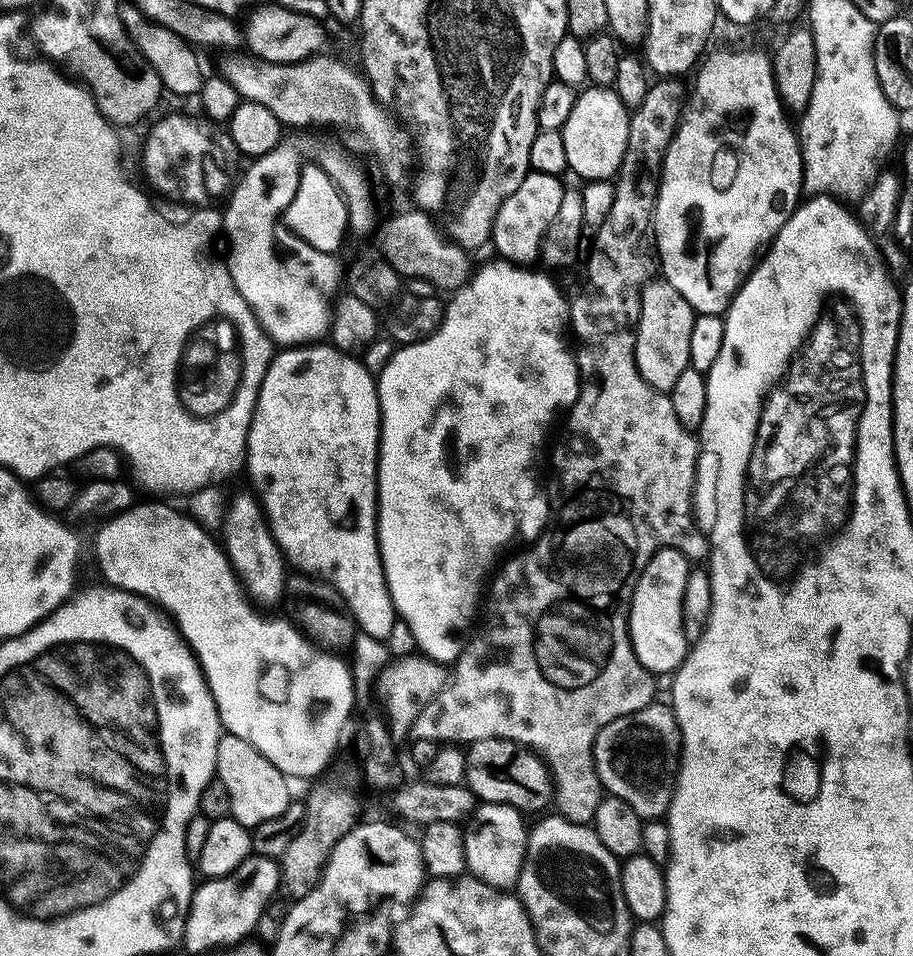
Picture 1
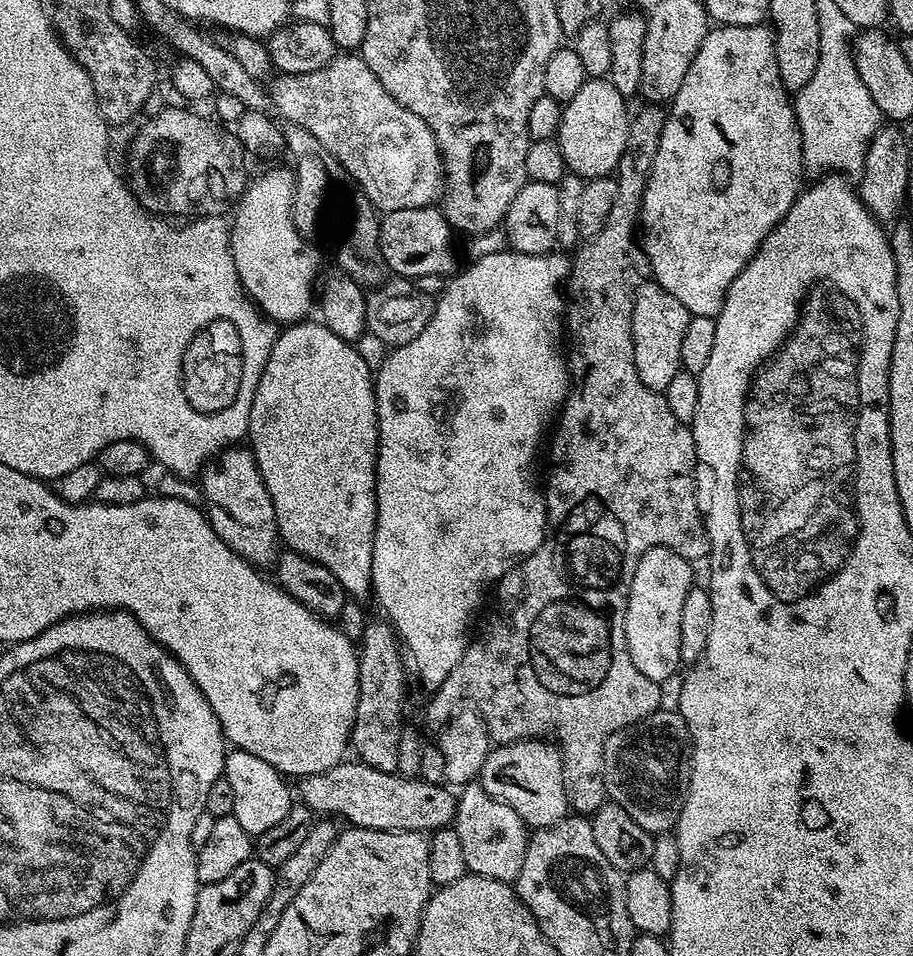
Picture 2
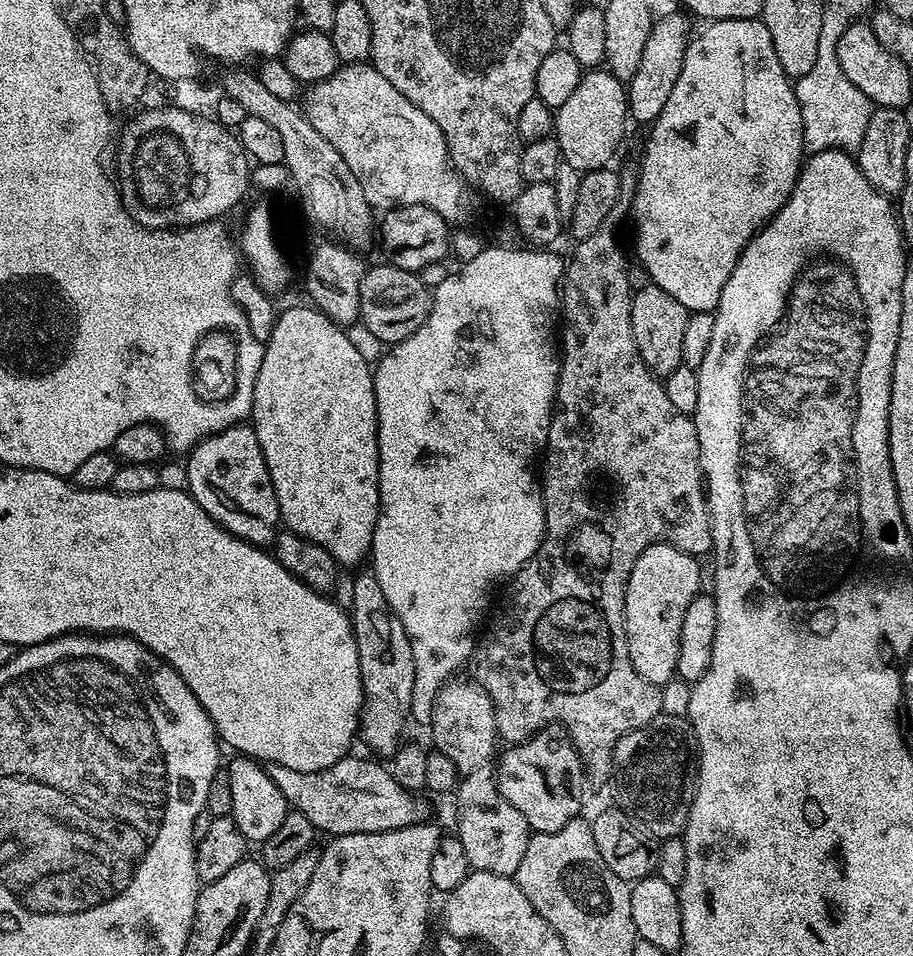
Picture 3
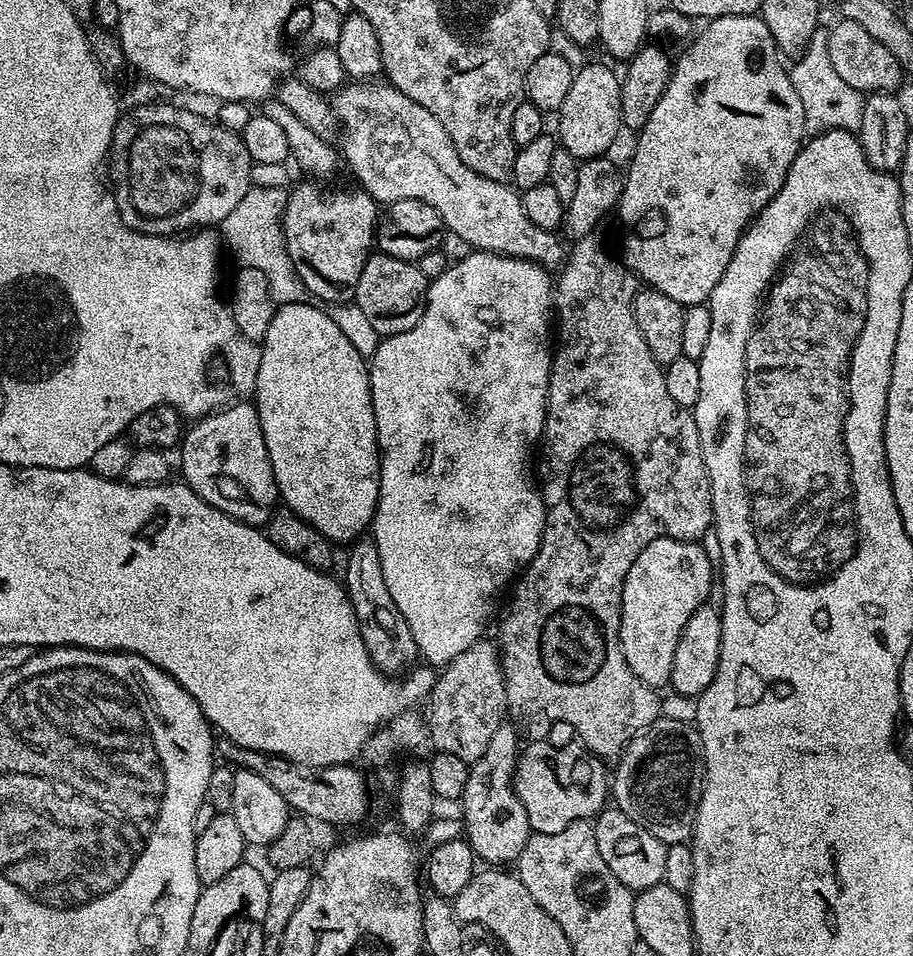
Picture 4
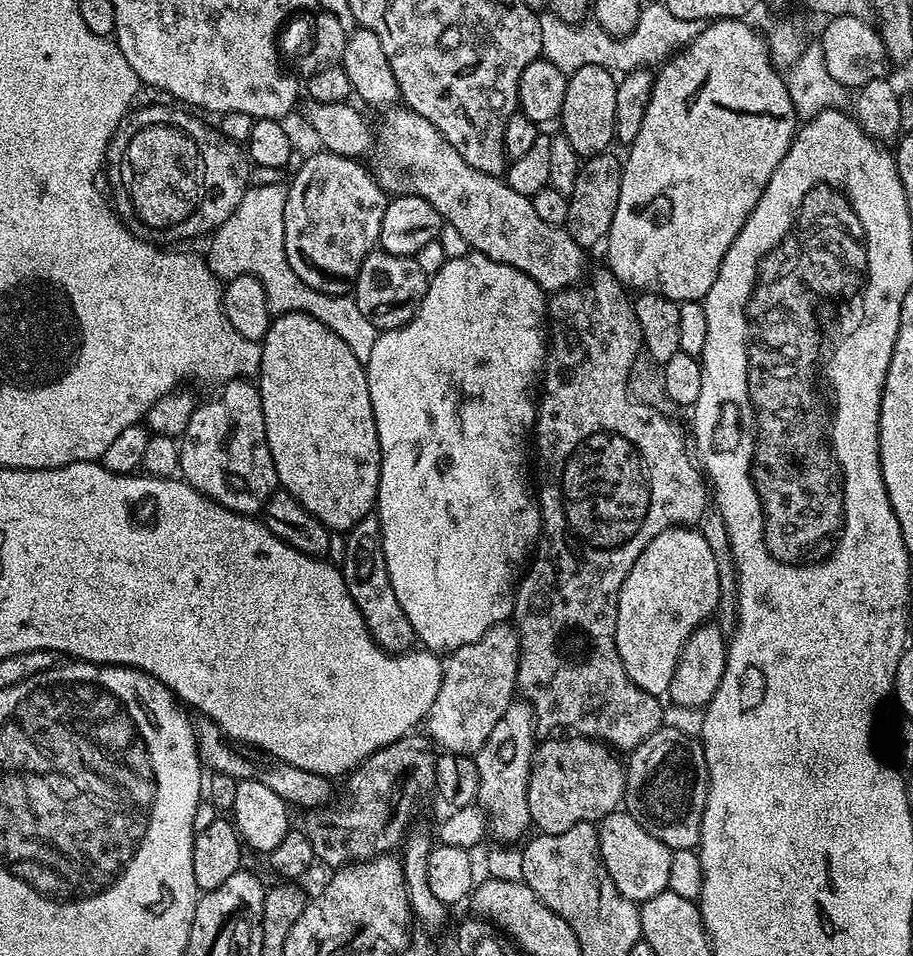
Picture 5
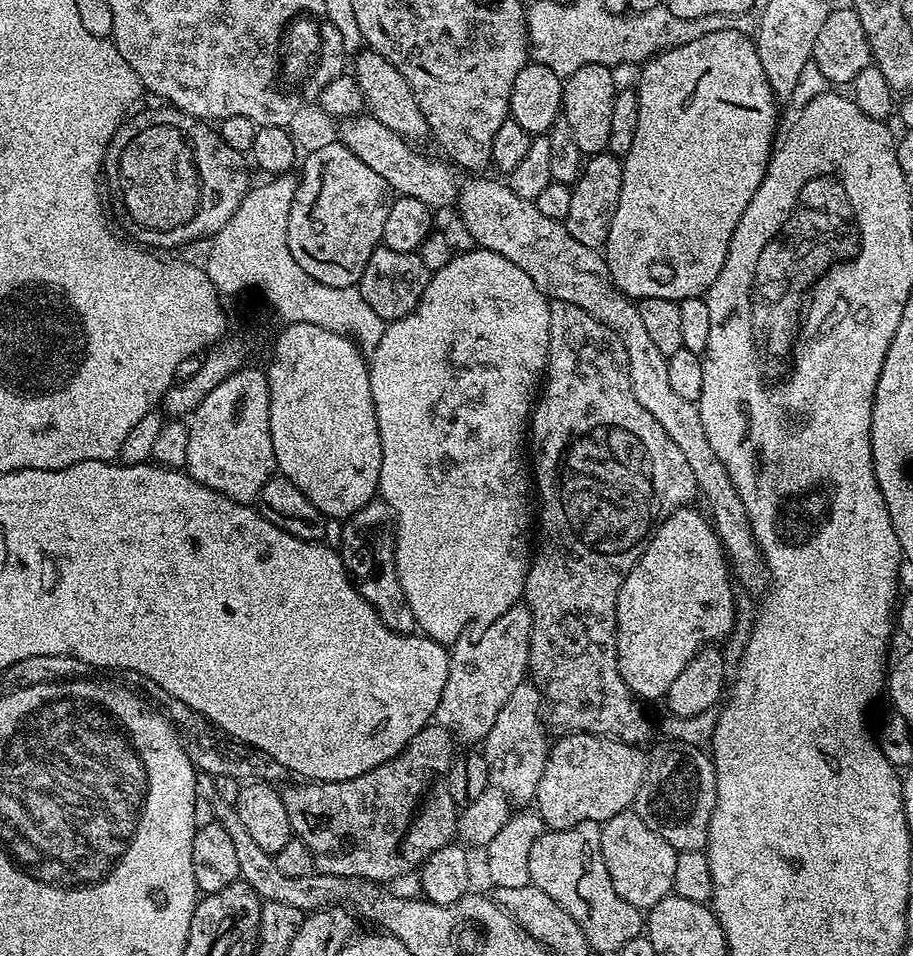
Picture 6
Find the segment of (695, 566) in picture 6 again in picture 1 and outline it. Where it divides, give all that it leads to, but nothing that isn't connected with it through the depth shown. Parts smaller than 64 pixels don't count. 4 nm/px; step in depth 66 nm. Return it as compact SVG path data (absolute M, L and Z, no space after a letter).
M660 548L648 561L636 580L632 591L632 600L628 604L628 636L632 639L632 649L638 662L647 672L675 673L684 657L688 655L690 641L683 634L683 594L686 592L687 576L690 571L690 561L683 552L676 548Z

